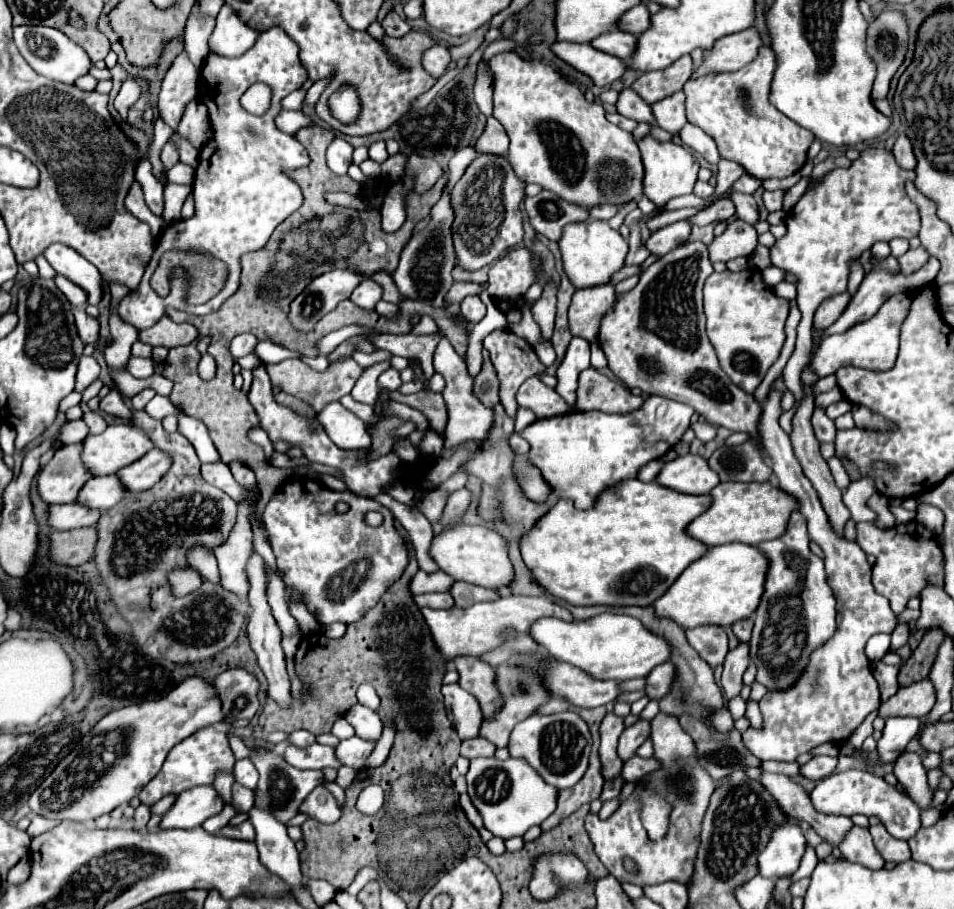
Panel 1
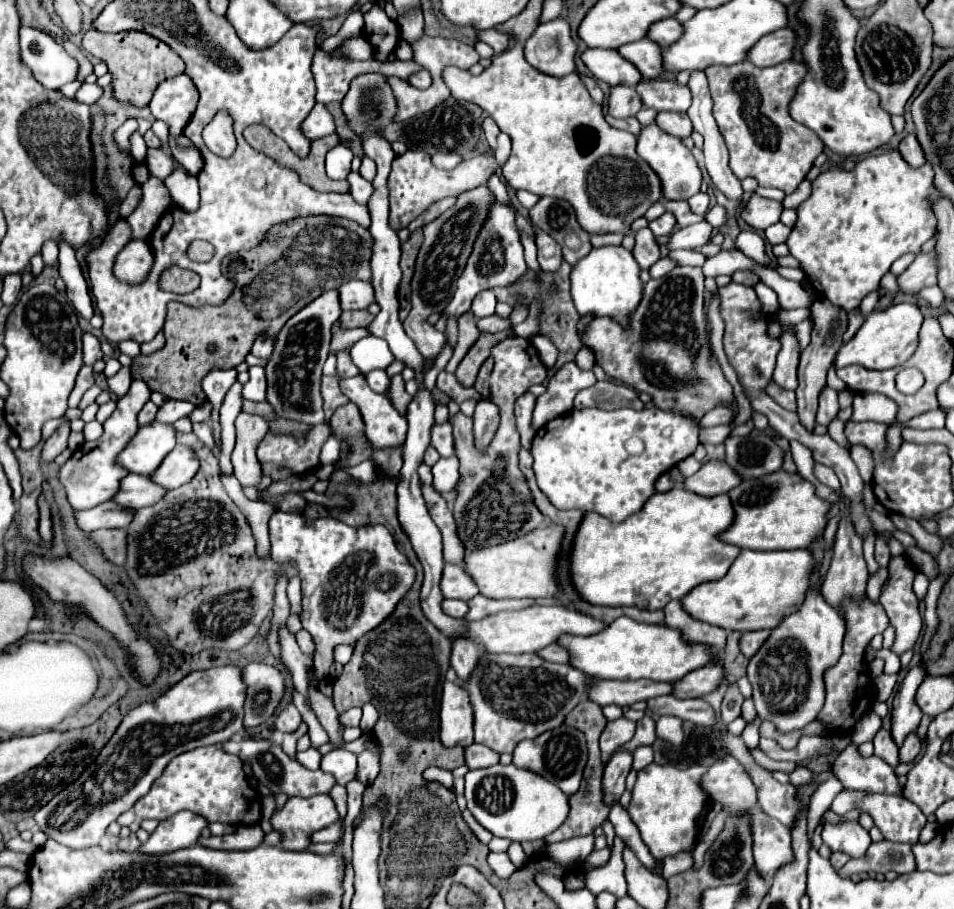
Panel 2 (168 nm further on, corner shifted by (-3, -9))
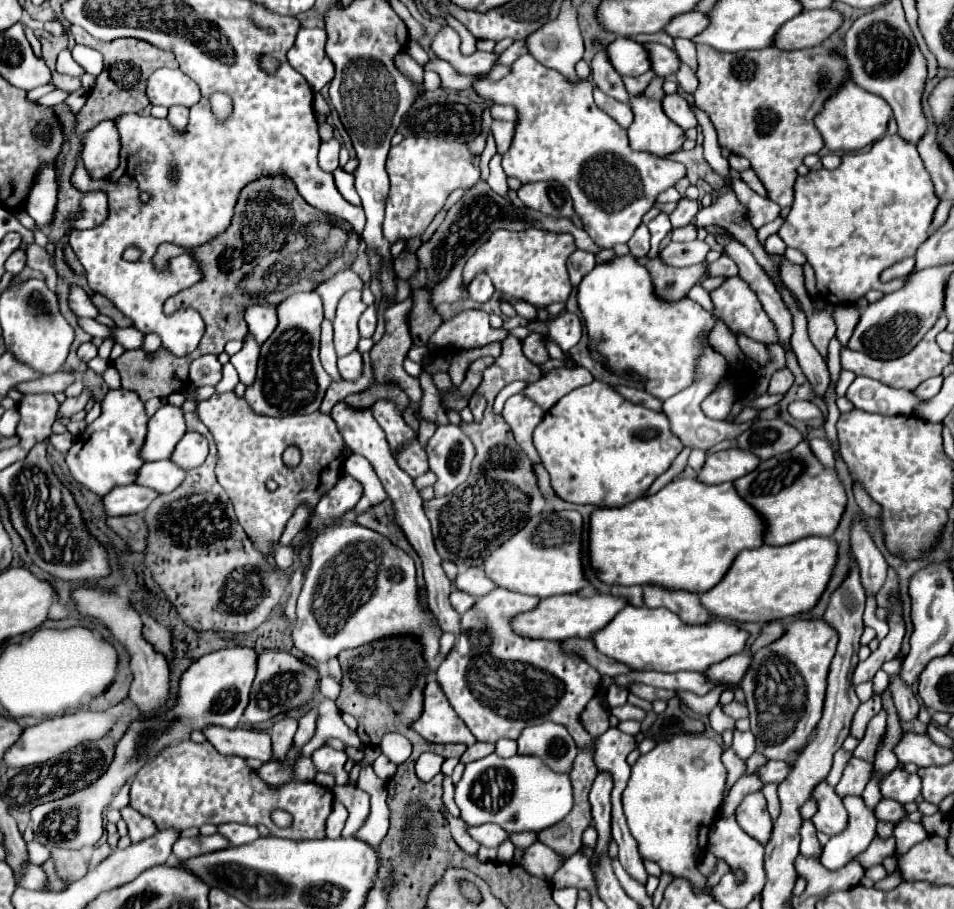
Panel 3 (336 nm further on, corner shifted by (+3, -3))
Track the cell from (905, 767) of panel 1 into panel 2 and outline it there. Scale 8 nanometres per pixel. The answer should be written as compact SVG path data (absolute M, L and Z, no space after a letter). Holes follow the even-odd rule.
M913 732L913 734L907 734L905 742L903 742L903 744L901 744L901 748L899 748L901 762L903 762L903 764L907 764L907 762L913 762L913 758L919 754L919 750L921 750L921 740L919 740L917 732Z

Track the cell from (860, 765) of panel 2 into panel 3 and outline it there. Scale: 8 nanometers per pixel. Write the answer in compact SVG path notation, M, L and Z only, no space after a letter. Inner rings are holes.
M895 768L893 772L881 776L879 782L883 798L899 800L901 804L915 802L921 796L921 780L917 774L907 774L901 768Z

